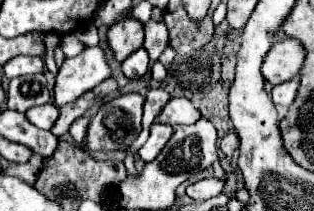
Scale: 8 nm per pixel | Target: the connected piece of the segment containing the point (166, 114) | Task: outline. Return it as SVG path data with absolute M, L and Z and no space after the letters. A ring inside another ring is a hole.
M173 97L159 113L157 121L167 125L191 125L201 117L199 109L185 97Z

